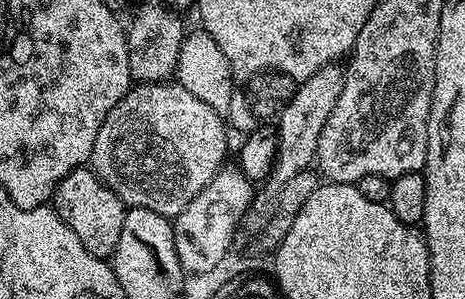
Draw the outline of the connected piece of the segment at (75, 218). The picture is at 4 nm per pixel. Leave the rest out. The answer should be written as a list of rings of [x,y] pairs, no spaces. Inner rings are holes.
[[[81,167],[70,171],[52,193],[51,208],[63,219],[66,227],[78,235],[78,243],[95,257],[111,258],[121,238],[126,206],[91,168]]]

